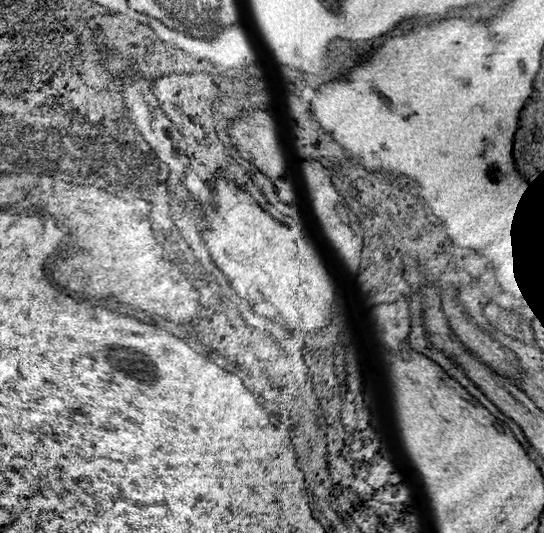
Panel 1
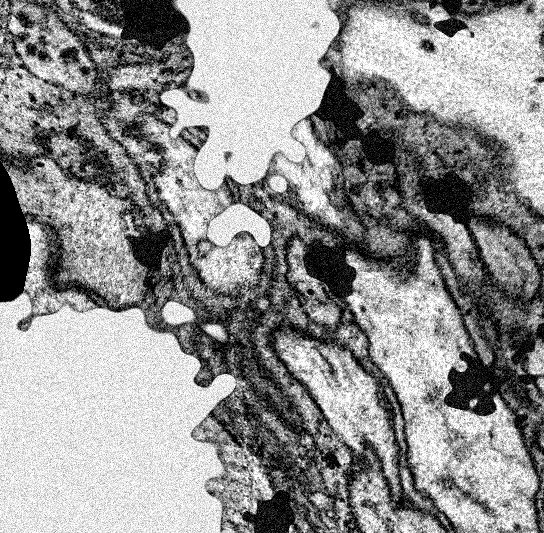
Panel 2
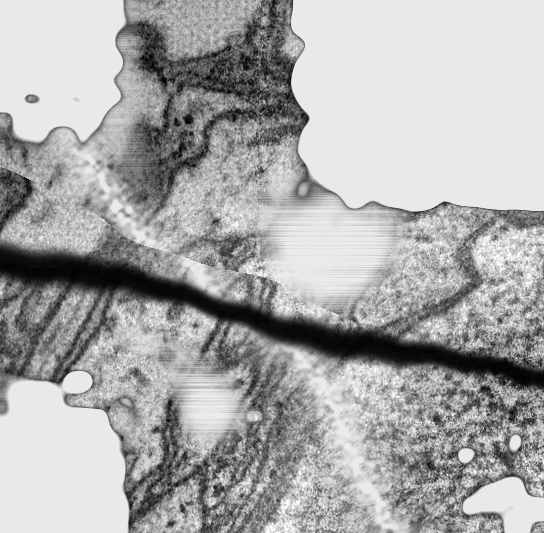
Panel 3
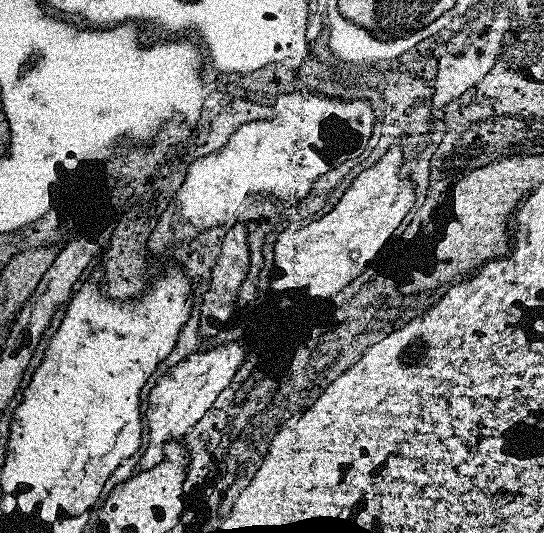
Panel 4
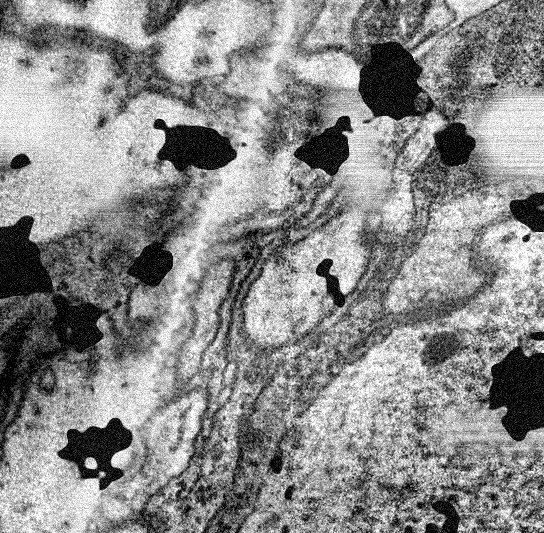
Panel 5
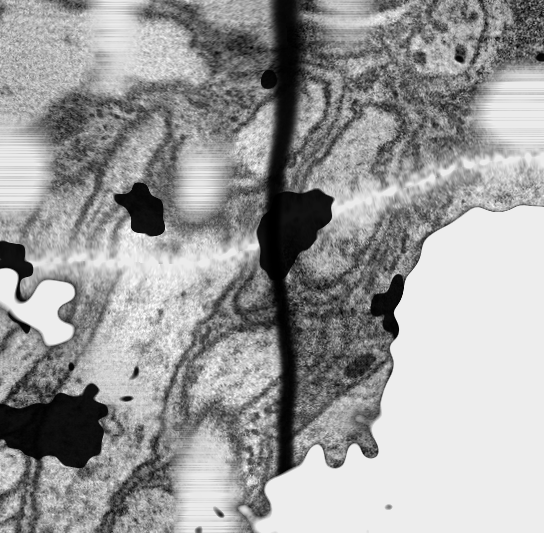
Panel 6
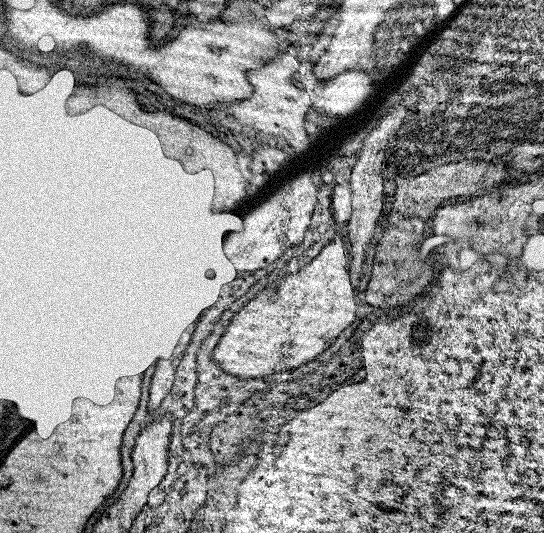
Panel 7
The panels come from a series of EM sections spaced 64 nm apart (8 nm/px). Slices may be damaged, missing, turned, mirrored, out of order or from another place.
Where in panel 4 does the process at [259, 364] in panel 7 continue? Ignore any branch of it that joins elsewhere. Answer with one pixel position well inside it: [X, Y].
[313, 264]

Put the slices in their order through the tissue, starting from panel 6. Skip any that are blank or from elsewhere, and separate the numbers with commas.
6, 2, 4, 3, 1, 5, 7

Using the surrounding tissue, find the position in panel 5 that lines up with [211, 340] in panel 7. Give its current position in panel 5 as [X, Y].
[231, 322]

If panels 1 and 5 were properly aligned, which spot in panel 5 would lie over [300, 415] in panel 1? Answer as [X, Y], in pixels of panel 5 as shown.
[273, 412]

